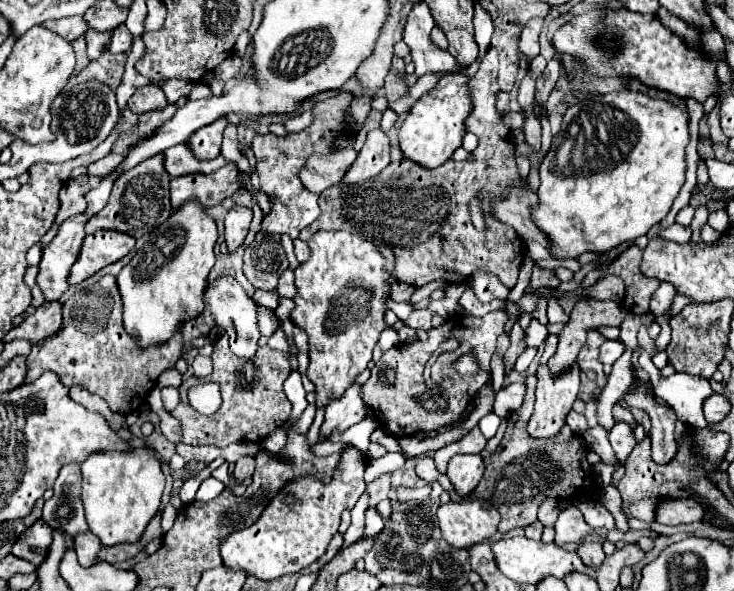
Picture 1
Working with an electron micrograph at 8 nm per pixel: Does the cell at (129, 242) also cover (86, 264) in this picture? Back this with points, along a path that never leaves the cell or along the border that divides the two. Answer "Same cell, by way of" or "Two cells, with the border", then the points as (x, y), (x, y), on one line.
Same cell, by way of (112, 245), (84, 256)

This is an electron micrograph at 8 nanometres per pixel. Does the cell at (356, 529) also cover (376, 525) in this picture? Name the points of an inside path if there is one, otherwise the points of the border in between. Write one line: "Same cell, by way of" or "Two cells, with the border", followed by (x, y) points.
Two cells, with the border (362, 538), (366, 527), (365, 511), (367, 511), (369, 506)

